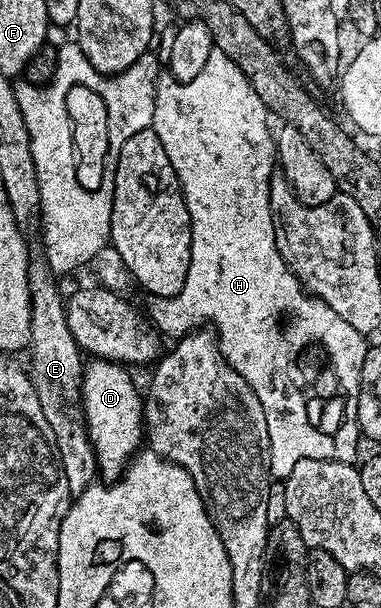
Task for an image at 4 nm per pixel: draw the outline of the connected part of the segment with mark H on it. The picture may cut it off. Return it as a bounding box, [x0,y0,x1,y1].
[149,49,304,399]

